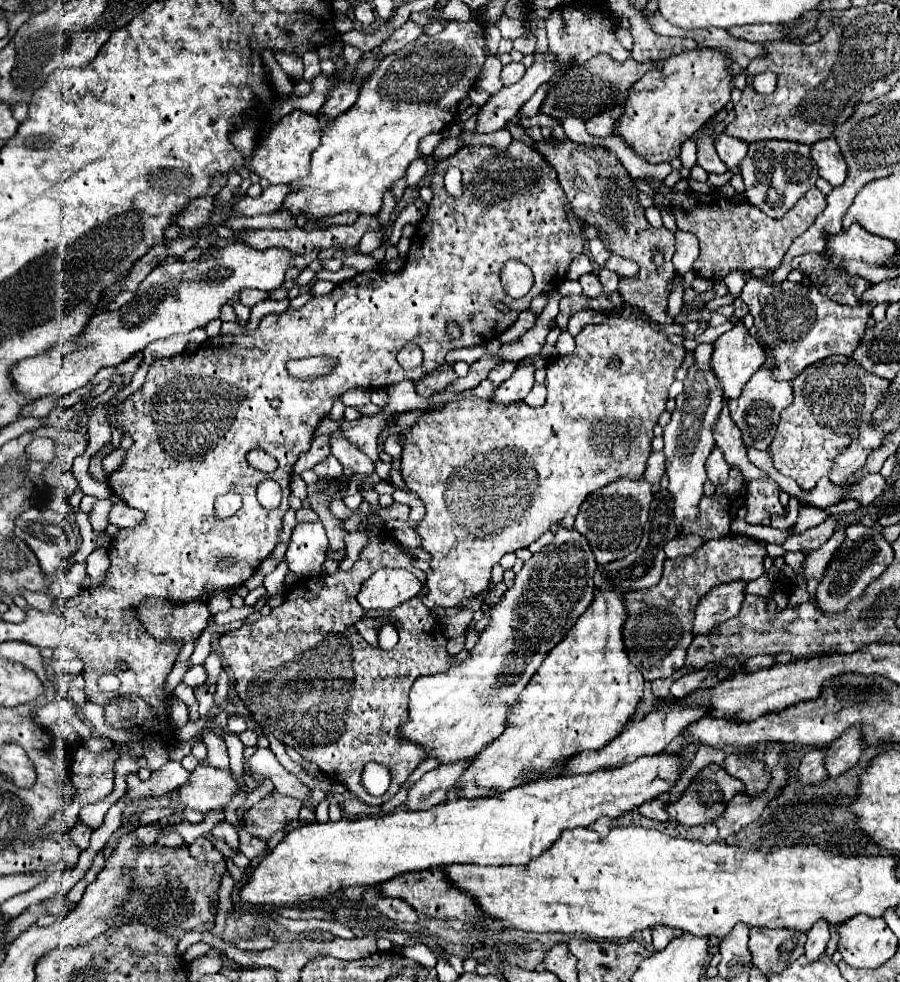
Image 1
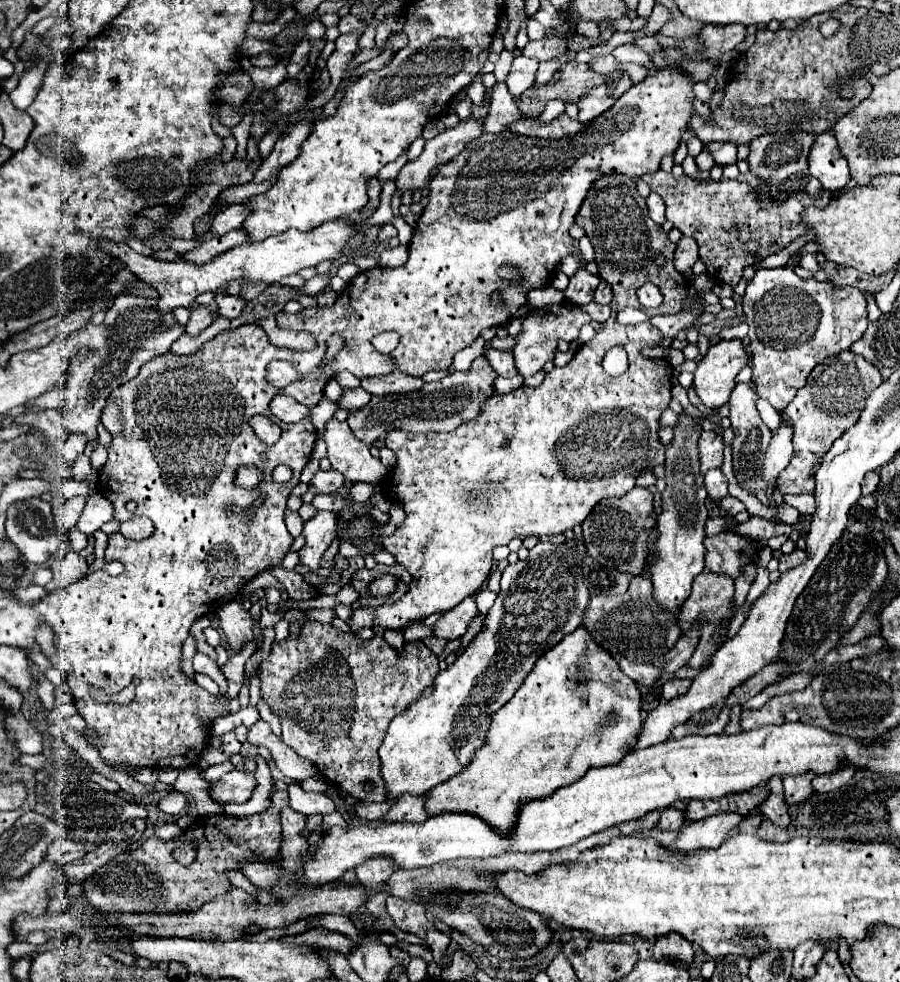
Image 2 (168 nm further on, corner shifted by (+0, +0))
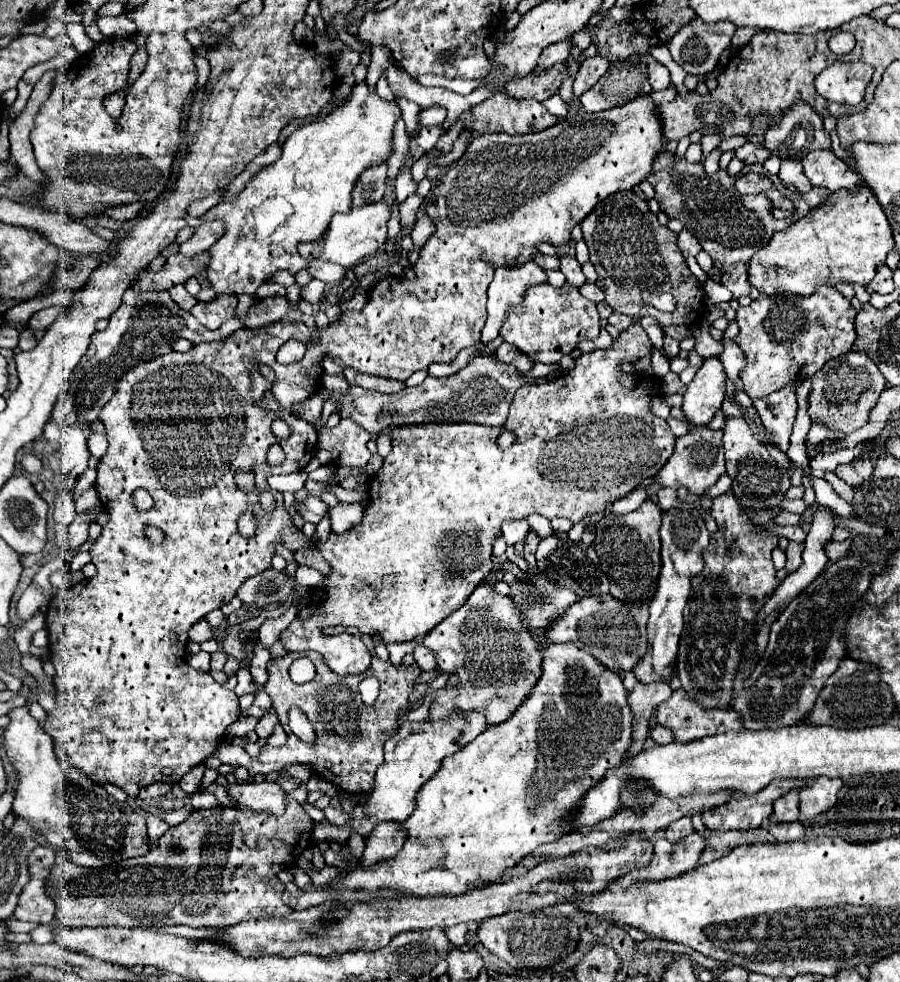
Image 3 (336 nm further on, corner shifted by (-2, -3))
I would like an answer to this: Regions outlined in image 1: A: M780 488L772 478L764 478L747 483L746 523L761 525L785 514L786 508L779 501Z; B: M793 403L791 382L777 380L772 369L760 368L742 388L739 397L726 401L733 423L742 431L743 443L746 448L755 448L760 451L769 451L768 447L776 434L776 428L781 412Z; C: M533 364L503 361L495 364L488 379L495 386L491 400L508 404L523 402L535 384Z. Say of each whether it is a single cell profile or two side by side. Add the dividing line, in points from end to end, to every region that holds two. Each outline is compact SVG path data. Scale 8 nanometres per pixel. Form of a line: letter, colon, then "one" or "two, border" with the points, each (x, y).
A: one
B: one
C: two, border (517, 363), (515, 370), (510, 376), (495, 387)

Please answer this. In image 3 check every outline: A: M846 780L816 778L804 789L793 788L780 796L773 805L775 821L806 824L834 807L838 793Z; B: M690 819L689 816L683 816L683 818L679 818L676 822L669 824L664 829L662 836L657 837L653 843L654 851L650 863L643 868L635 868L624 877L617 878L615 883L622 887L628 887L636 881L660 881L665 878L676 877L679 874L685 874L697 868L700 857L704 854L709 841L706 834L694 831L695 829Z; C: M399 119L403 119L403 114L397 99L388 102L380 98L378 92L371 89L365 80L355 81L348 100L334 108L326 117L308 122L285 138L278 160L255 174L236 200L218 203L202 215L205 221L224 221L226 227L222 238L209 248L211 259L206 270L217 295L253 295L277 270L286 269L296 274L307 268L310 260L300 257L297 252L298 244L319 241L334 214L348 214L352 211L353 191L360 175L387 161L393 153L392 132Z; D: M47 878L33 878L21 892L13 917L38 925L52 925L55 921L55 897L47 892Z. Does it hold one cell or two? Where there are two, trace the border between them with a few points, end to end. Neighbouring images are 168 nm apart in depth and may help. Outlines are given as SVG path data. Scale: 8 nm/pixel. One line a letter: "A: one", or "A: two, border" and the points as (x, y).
A: two, border (801, 789), (799, 791), (799, 820)
B: two, border (695, 831), (677, 841), (670, 841), (662, 836)
C: one
D: one

